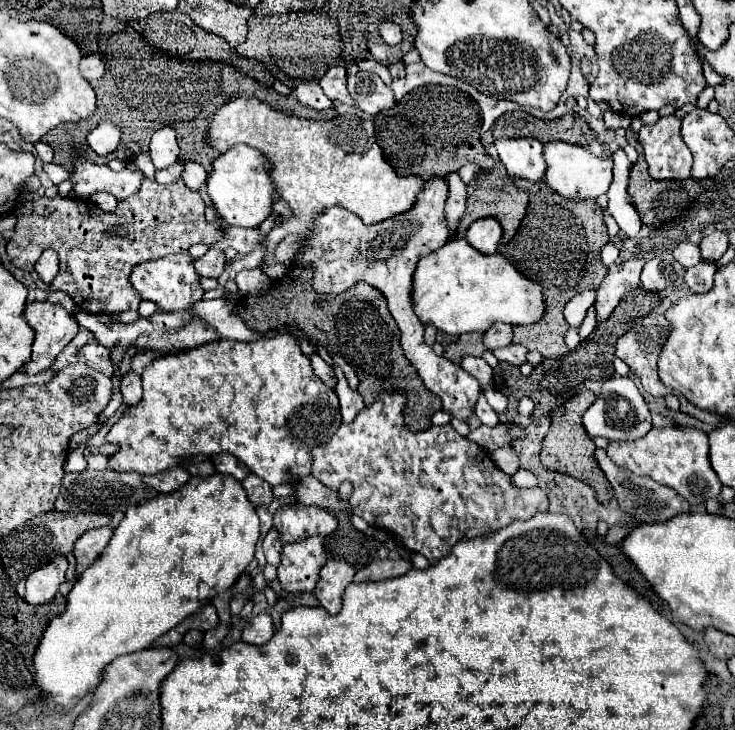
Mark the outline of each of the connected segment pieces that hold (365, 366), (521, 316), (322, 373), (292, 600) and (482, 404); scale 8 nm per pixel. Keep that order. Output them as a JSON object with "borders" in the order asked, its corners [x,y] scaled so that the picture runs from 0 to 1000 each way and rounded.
{"borders":[[[[399,366],[361,404],[339,404],[325,412],[322,429],[341,453],[366,453],[388,445],[401,445],[415,453],[426,475],[442,475],[448,484],[464,486],[488,516],[488,541],[502,558],[518,538],[546,536],[554,541],[548,574],[556,588],[584,588],[584,571],[597,563],[597,547],[576,533],[565,511],[554,511],[554,492],[543,473],[543,451],[527,426],[524,407],[499,388],[488,388],[464,404],[434,404],[423,393],[426,374]]],[[[630,325],[614,327],[567,360],[559,418],[576,445],[589,445],[608,459],[660,456],[673,442],[731,442],[741,423],[736,399],[731,385],[714,382],[684,349],[654,349]]],[[[426,484],[423,489],[423,503],[426,503],[426,508],[429,508],[429,514],[445,527],[445,530],[456,530],[456,525],[459,525],[459,519],[456,519],[456,508],[453,508],[453,503],[450,500],[445,500],[431,484]]],[[[385,812],[377,821],[377,826],[371,829],[371,834],[369,834],[369,845],[371,845],[374,862],[382,859],[382,842],[388,837],[393,837],[396,832],[404,832],[404,829],[426,832],[426,829],[434,829],[434,821],[429,818],[429,812]]],[[[654,538],[654,549],[649,552],[646,568],[649,568],[649,571],[654,574],[654,579],[657,579],[657,582],[663,582],[663,585],[676,585],[676,582],[682,582],[682,577],[676,574],[676,566],[663,555],[663,549],[660,549],[657,538]]]]}

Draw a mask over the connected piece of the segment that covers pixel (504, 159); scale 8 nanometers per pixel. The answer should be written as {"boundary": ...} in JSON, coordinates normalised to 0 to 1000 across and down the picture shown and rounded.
{"boundary":[[[676,190],[673,201],[682,223],[695,242],[733,248],[741,237],[741,221],[736,212],[739,196],[731,190]]]}

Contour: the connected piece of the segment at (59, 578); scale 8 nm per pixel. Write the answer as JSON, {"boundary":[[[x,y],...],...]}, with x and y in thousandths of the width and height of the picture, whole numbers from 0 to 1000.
{"boundary":[[[78,763],[69,771],[64,771],[61,777],[45,782],[37,790],[34,823],[42,829],[67,826],[75,818],[80,801],[88,796],[88,782],[91,782],[91,766],[88,763]]]}

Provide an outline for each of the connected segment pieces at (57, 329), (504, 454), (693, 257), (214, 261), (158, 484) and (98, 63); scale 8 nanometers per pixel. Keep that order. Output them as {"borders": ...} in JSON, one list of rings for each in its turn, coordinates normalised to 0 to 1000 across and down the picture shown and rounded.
{"borders":[[[[61,412],[37,415],[31,434],[50,459],[42,495],[31,500],[31,508],[39,514],[50,514],[72,500],[83,478],[88,478],[91,470],[105,459],[107,445],[86,421]]],[[[682,612],[668,621],[668,627],[673,632],[673,637],[690,648],[690,651],[699,651],[706,642],[706,629],[703,629],[703,621],[695,615],[695,612]]],[[[924,333],[916,341],[916,352],[921,360],[927,360],[932,368],[937,368],[954,358],[954,344],[951,344],[951,336],[946,336],[946,333]]],[[[284,341],[276,352],[263,358],[263,366],[273,379],[295,382],[306,368],[306,349],[301,344],[295,344],[295,341]]],[[[235,640],[233,645],[222,645],[222,648],[214,648],[214,651],[200,651],[195,656],[203,667],[208,667],[219,675],[235,675],[235,673],[246,670],[260,656],[260,648],[249,640]]],[[[135,73],[113,78],[110,86],[107,86],[107,97],[110,97],[110,103],[113,103],[118,111],[129,111],[129,108],[135,108],[135,105],[140,103],[140,97],[143,97]]]]}

